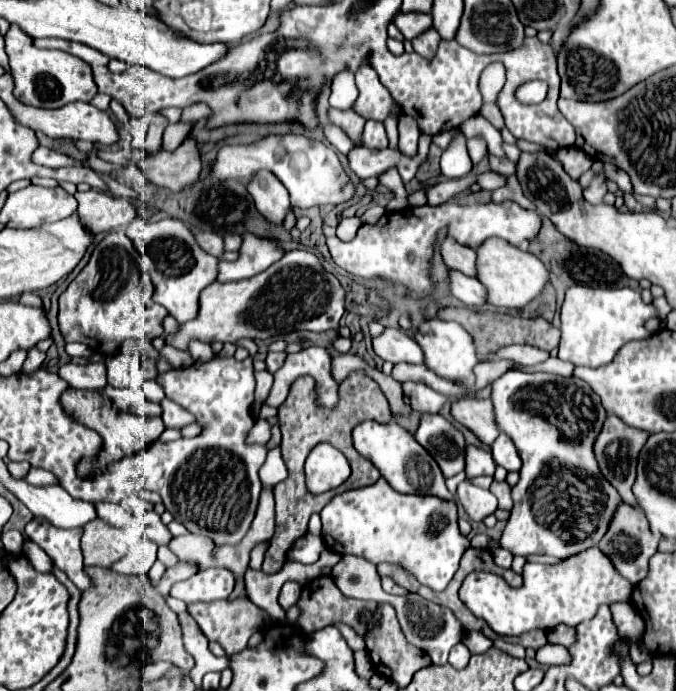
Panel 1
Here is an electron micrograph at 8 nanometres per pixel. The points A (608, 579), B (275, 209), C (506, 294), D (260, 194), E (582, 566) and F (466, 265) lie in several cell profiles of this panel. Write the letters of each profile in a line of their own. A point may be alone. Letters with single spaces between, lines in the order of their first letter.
A E
B D
C
F

